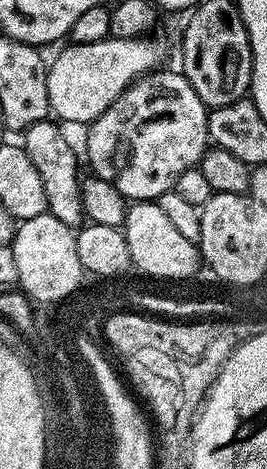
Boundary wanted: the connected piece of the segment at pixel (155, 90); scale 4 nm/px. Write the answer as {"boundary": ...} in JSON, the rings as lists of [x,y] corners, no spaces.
{"boundary":[[[156,69],[141,78],[136,79],[121,92],[118,97],[113,101],[105,113],[101,113],[97,118],[92,121],[86,128],[87,131],[87,163],[91,166],[90,174],[96,179],[104,179],[109,181],[120,193],[123,195],[124,200],[127,201],[155,201],[159,196],[163,195],[166,191],[172,190],[175,185],[176,177],[181,173],[192,170],[198,164],[199,160],[203,158],[209,149],[209,136],[207,133],[207,117],[209,108],[201,101],[201,97],[197,97],[197,93],[193,89],[193,85],[189,85],[187,78],[182,75],[178,70],[163,71],[164,69]]]}

